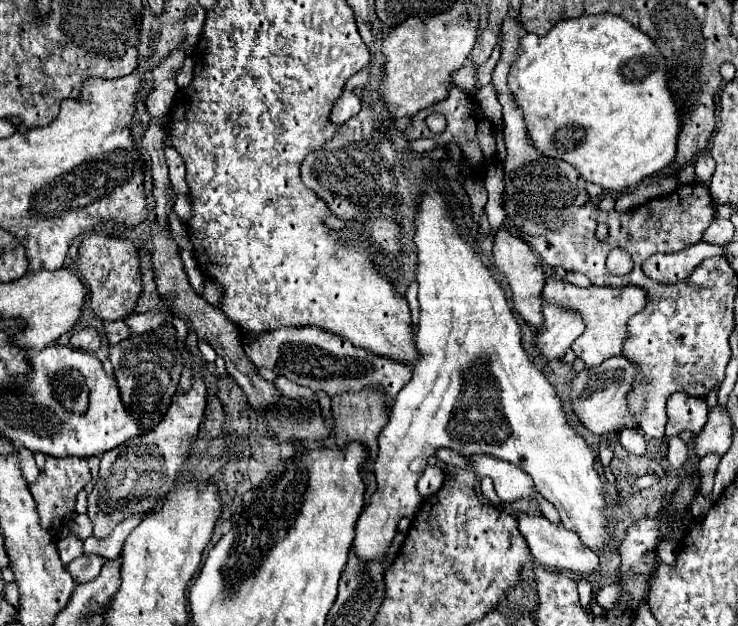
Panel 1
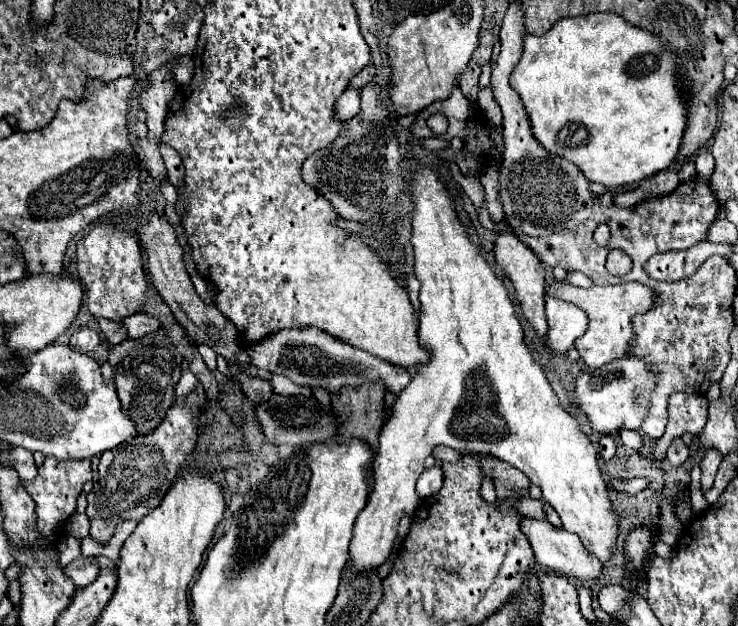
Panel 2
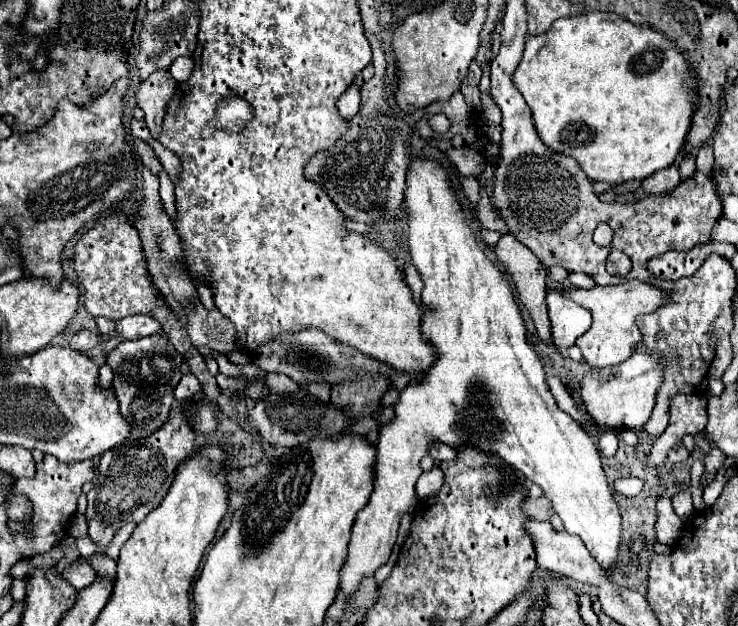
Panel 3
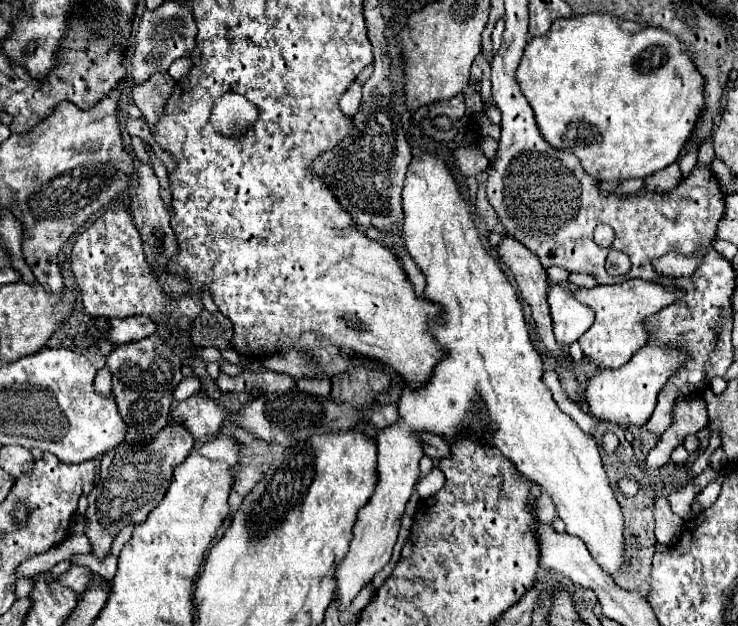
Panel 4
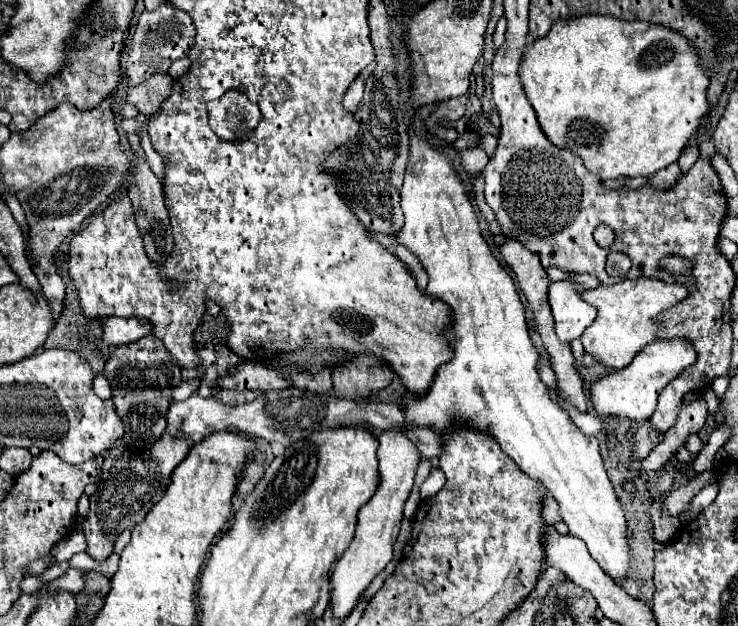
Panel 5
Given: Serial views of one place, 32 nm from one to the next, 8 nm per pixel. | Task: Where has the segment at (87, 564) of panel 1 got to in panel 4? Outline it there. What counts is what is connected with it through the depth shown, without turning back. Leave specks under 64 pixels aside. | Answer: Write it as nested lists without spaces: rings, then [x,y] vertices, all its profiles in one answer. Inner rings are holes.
[[[72,566],[66,574],[62,574],[56,582],[60,582],[60,586],[66,586],[70,590],[74,590],[76,594],[82,594],[88,588],[88,580],[90,580],[90,570],[82,568],[82,566]]]

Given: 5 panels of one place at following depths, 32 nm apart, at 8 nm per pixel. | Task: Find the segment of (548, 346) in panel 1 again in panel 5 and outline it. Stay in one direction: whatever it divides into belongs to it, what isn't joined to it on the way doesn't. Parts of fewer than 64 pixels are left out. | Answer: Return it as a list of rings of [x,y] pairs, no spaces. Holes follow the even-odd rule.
[[[568,274],[560,282],[550,284],[548,302],[552,306],[554,322],[556,322],[556,334],[562,342],[572,342],[574,338],[580,338],[582,332],[594,322],[596,308],[592,308],[582,296],[580,296],[580,284],[574,280],[576,274]]]

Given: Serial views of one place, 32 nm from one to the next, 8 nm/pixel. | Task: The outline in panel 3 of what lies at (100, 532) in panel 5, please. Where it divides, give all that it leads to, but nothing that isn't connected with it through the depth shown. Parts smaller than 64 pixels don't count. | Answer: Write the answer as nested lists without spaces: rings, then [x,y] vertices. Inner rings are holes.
[[[174,408],[168,422],[144,442],[124,442],[108,452],[104,452],[98,466],[98,482],[88,492],[88,536],[104,552],[112,542],[114,534],[128,520],[144,520],[160,500],[166,496],[176,468],[194,452],[194,432],[188,426],[186,416]]]

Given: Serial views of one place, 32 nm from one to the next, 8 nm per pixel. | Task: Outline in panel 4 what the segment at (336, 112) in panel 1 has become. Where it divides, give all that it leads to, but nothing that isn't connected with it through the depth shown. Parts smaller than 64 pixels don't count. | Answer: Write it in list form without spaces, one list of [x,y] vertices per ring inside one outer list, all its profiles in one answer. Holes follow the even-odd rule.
[[[352,82],[352,86],[340,98],[340,108],[344,108],[346,116],[354,116],[358,112],[358,104],[362,100],[362,82]]]

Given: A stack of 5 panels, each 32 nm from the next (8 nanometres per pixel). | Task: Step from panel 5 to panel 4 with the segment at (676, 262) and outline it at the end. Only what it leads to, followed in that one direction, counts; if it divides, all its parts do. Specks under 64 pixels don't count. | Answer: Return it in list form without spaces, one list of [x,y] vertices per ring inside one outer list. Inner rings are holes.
[[[670,252],[654,262],[656,272],[664,276],[690,276],[696,270],[698,260],[694,256],[682,256],[676,252]]]

